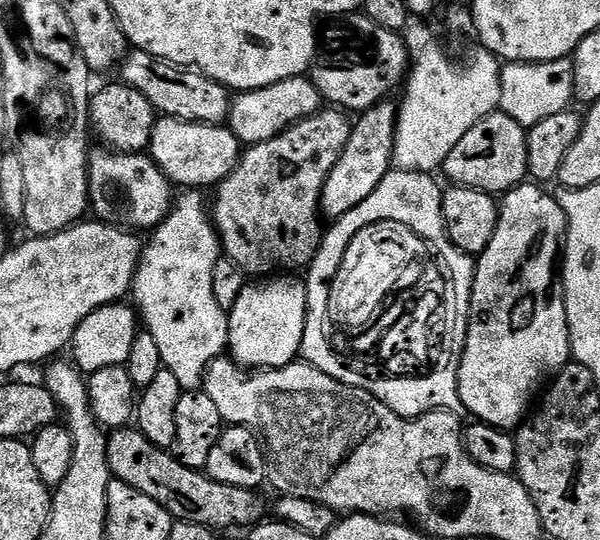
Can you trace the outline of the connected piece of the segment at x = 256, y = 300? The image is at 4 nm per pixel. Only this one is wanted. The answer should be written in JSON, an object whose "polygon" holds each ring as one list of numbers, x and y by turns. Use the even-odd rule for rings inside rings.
{"polygon":[[272,276,260,280,257,286,245,285,242,296,228,314,228,350,231,357,245,368,277,370,289,366,300,358,300,345,304,335,304,321,308,315,308,287,296,276]]}

